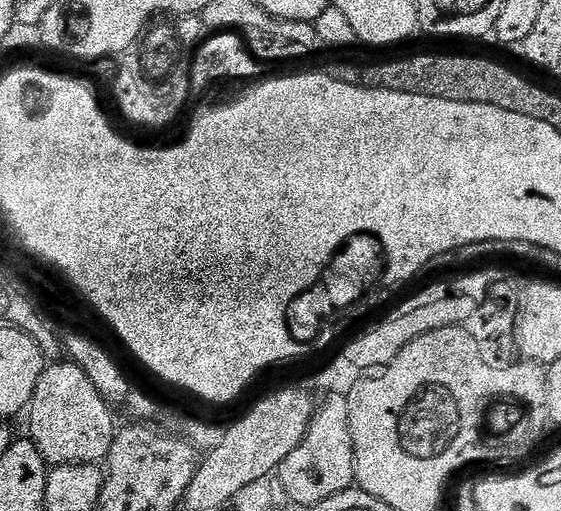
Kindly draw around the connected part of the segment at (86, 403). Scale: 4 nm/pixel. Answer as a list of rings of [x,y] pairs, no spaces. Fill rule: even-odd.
[[[56,361],[45,366],[26,412],[32,444],[49,465],[61,463],[99,464],[110,453],[117,424],[112,424],[113,408],[94,389],[94,381],[71,361]]]

